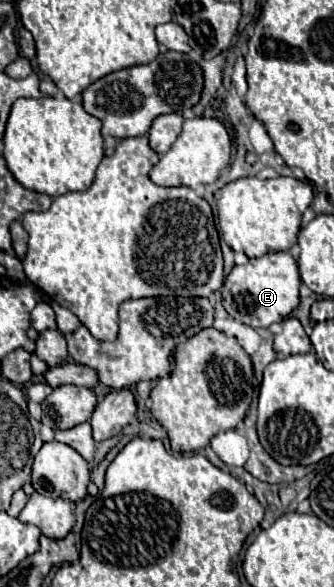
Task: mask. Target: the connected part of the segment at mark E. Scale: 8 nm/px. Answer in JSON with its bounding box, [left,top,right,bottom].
[221,252,299,328]

